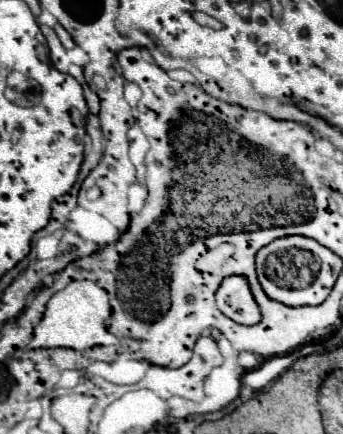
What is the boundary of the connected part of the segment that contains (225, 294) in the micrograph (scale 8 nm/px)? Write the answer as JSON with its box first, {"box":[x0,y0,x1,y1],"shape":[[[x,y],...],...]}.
{"box":[216,276,260,326],"shape":[[[246,276],[224,278],[216,292],[216,306],[222,314],[238,324],[252,326],[260,322],[260,310],[248,288]]]}

